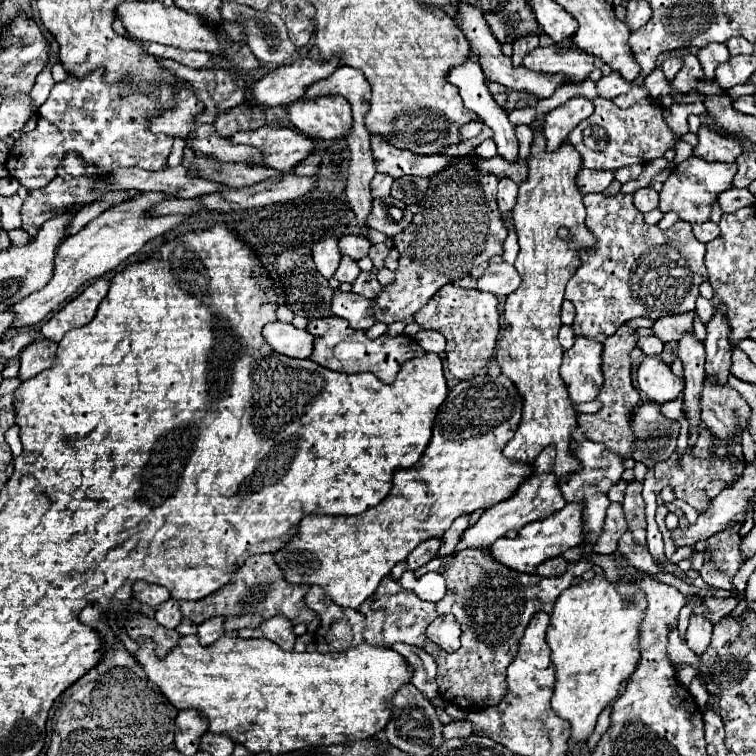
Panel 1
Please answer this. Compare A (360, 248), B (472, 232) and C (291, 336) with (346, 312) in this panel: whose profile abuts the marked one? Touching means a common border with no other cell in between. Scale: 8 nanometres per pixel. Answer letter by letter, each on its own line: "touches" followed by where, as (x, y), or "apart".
A: apart
B: touches (371, 310)
C: apart

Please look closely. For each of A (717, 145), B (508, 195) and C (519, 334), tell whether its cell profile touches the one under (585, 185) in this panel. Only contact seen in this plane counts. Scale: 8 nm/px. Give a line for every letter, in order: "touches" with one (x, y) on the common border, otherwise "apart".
A: apart
B: apart
C: touches (575, 182)

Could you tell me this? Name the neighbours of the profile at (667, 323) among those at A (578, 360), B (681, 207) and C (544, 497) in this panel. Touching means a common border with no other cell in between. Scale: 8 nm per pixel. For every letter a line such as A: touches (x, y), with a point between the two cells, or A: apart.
A: apart
B: apart
C: apart

